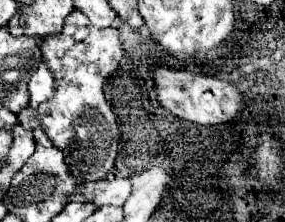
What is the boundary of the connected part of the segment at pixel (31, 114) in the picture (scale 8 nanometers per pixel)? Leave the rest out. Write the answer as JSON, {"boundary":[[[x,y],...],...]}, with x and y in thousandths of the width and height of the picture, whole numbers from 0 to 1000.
{"boundary":[[[88,482],[81,500],[67,500],[60,536],[67,536],[67,563],[81,563],[88,581],[137,572],[137,545],[123,545],[123,491],[109,491],[109,482]]]}

